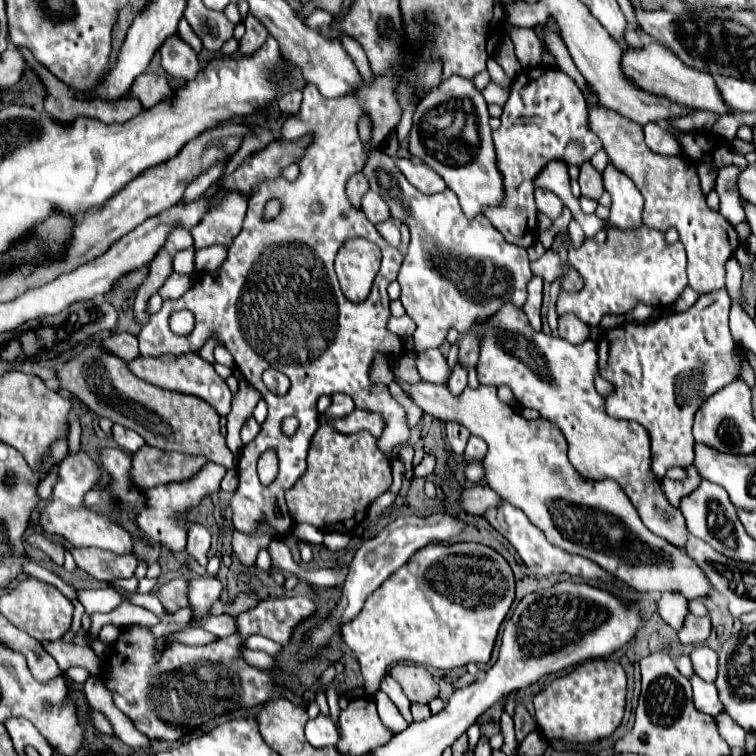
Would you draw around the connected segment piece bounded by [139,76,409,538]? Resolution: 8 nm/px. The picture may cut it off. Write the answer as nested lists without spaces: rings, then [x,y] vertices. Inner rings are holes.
[[[375,76],[373,86],[365,84],[359,94],[325,98],[319,94],[317,86],[307,84],[301,110],[289,116],[281,128],[281,134],[287,140],[309,132],[313,134],[313,144],[299,160],[299,178],[295,182],[271,180],[261,184],[249,198],[243,230],[229,246],[227,260],[221,268],[203,272],[199,282],[181,298],[165,300],[161,310],[141,328],[139,350],[145,356],[197,352],[209,334],[215,334],[219,344],[233,354],[241,376],[253,384],[267,402],[269,414],[259,436],[241,450],[237,464],[241,478],[229,502],[233,508],[233,524],[237,530],[243,530],[243,534],[253,534],[261,524],[267,524],[273,530],[273,538],[283,538],[293,530],[295,522],[287,512],[285,492],[307,470],[307,450],[319,426],[317,398],[321,394],[345,392],[359,410],[379,414],[383,418],[383,434],[377,438],[377,444],[387,458],[393,456],[397,446],[409,440],[407,412],[391,396],[387,384],[369,378],[377,354],[395,358],[405,350],[403,340],[387,328],[391,318],[387,286],[397,278],[403,254],[377,232],[375,224],[371,224],[363,210],[355,208],[345,194],[347,180],[365,164],[363,142],[357,136],[361,112],[367,112],[373,122],[373,142],[377,146],[383,144],[389,130],[395,128],[401,118],[393,88],[393,80],[389,82],[389,78]],[[269,200],[279,200],[281,212],[277,218],[265,220],[263,210]],[[357,236],[375,242],[381,248],[383,260],[369,296],[361,302],[349,302],[349,298],[341,294],[333,258],[345,238]],[[177,310],[189,310],[195,316],[195,328],[187,336],[175,334],[169,328],[169,316]],[[265,368],[275,368],[289,376],[291,388],[285,396],[275,396],[267,390],[261,380]],[[287,416],[299,420],[299,428],[293,436],[281,434],[281,422]],[[269,448],[277,448],[279,474],[265,486],[259,482],[255,466],[259,456]]]

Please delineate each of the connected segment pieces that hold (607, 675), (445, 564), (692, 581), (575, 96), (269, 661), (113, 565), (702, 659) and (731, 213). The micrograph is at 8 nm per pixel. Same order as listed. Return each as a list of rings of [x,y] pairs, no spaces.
[[[595,658],[575,666],[569,674],[553,680],[535,696],[539,730],[547,740],[559,738],[569,744],[591,744],[613,734],[621,724],[627,696],[627,674],[621,664],[609,658]]]
[[[427,544],[425,548],[417,550],[407,562],[405,566],[401,566],[397,572],[393,572],[367,600],[365,600],[365,606],[363,610],[351,620],[347,622],[343,628],[341,628],[341,634],[343,634],[343,640],[345,644],[355,652],[359,664],[361,664],[361,674],[365,678],[363,682],[363,688],[369,692],[375,692],[379,688],[379,680],[385,676],[387,668],[391,668],[393,664],[397,662],[417,662],[417,664],[423,664],[423,666],[433,666],[433,668],[439,668],[439,670],[453,670],[453,668],[461,668],[461,666],[467,666],[469,662],[489,662],[491,658],[491,650],[493,650],[493,644],[495,644],[495,638],[497,638],[497,632],[499,632],[499,626],[501,622],[505,620],[511,604],[515,600],[515,576],[511,572],[511,566],[509,562],[499,554],[495,552],[493,548],[485,546],[485,544]]]
[[[419,382],[415,386],[403,386],[403,390],[421,406],[423,412],[443,420],[443,422],[457,422],[471,430],[471,434],[483,438],[489,446],[487,456],[483,458],[485,466],[485,478],[489,486],[501,494],[507,502],[521,508],[527,518],[553,542],[553,546],[569,552],[579,554],[595,564],[599,564],[605,572],[609,572],[613,578],[625,582],[627,586],[635,588],[637,592],[667,592],[667,590],[679,590],[687,598],[699,598],[707,596],[711,592],[711,586],[703,572],[699,570],[693,560],[665,542],[663,538],[649,532],[649,528],[641,522],[637,510],[621,490],[621,486],[615,480],[587,480],[573,470],[573,464],[569,464],[567,458],[567,444],[561,434],[561,430],[543,420],[525,420],[519,416],[511,406],[503,404],[497,398],[497,388],[493,386],[479,386],[479,388],[465,388],[459,396],[449,394],[449,388],[443,384],[429,384]]]
[[[529,68],[523,70],[511,84],[511,96],[509,102],[503,106],[503,116],[501,116],[501,128],[493,132],[493,142],[497,150],[497,166],[503,174],[505,182],[505,204],[497,208],[485,208],[483,214],[493,222],[493,226],[505,234],[505,240],[523,248],[529,248],[533,242],[537,242],[539,228],[537,228],[537,216],[535,216],[535,178],[539,172],[547,166],[551,160],[563,160],[567,164],[583,164],[591,160],[591,156],[601,148],[601,140],[589,130],[587,126],[587,106],[581,90],[577,88],[575,80],[565,74],[559,68]]]
[[[243,648],[241,652],[245,652],[241,656],[243,656],[243,660],[251,662],[251,666],[257,666],[260,669],[271,669],[274,667],[274,659],[267,652],[249,650],[249,648]]]
[[[73,548],[71,552],[77,566],[89,572],[93,578],[97,578],[97,572],[105,572],[105,582],[111,582],[115,578],[131,578],[137,568],[137,560],[133,558],[133,554],[119,556],[97,548]]]
[[[697,646],[689,656],[693,660],[695,674],[701,676],[707,682],[715,682],[715,678],[717,678],[717,660],[719,660],[717,652],[707,648],[707,646]]]
[[[725,166],[719,170],[715,182],[715,190],[719,196],[719,212],[735,227],[746,220],[737,189],[737,166]]]

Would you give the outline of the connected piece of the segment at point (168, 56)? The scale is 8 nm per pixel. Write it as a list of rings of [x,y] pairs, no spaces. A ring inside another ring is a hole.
[[[179,34],[169,36],[161,44],[159,54],[163,58],[161,64],[163,64],[165,72],[169,72],[171,76],[175,76],[179,80],[191,80],[201,70],[195,50],[187,42],[181,42]]]

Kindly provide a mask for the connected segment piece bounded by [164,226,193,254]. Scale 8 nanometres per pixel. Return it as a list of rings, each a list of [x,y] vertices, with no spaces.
[[[178,226],[173,230],[173,232],[171,232],[171,234],[169,234],[164,247],[173,247],[173,254],[175,254],[175,252],[178,252],[179,250],[187,249],[192,246],[193,238],[190,231]]]

